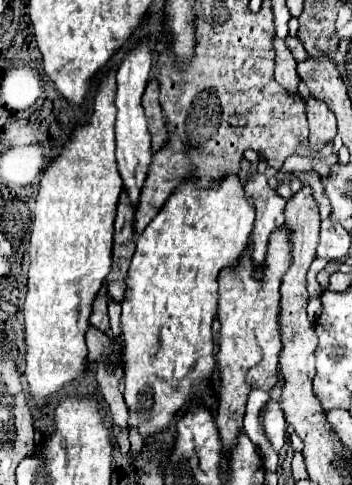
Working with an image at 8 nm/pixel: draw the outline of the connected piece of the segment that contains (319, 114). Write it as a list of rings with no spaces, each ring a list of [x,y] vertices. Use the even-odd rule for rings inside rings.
[[[316,98],[306,102],[306,114],[310,124],[310,150],[320,152],[336,136],[336,116]]]

